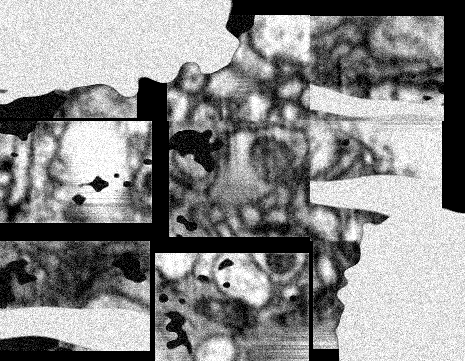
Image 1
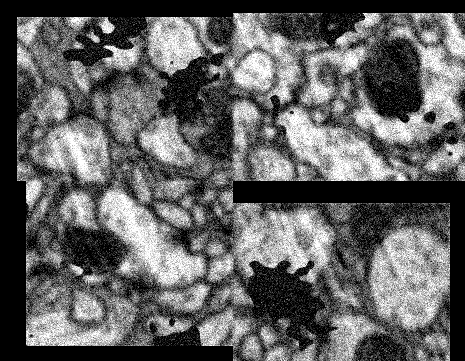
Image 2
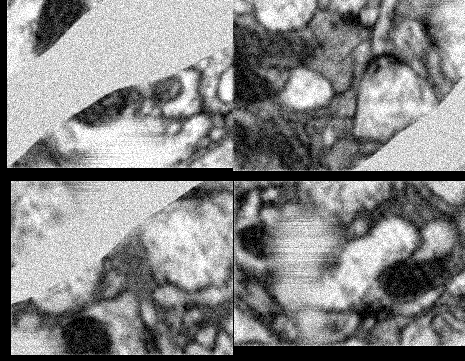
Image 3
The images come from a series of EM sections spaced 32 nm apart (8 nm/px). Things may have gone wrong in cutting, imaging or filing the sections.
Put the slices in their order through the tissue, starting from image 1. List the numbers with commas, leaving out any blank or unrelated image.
1, 3, 2

